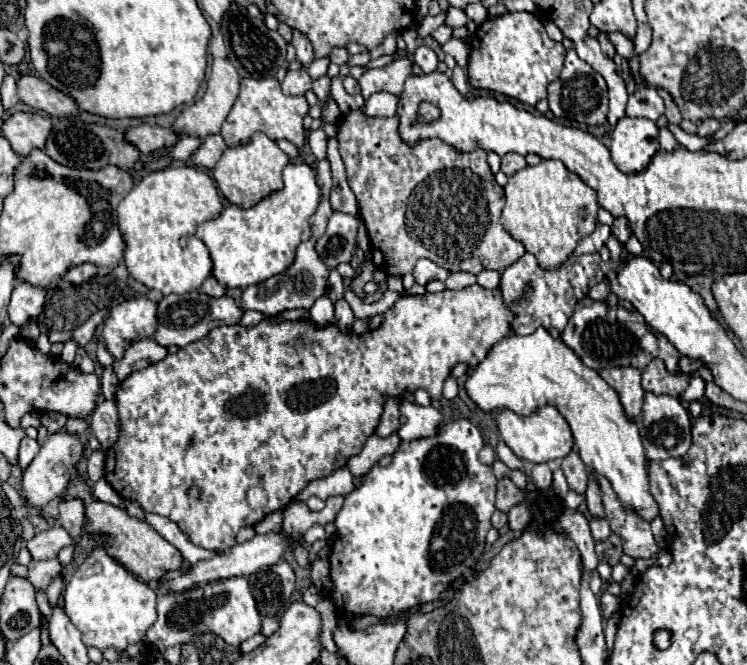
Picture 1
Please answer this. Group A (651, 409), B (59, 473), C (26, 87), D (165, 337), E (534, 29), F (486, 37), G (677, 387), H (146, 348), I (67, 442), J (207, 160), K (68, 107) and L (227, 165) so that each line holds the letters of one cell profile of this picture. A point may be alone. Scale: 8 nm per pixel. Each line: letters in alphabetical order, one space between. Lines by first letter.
A
B I
C K
D
E F
G
H
J
L

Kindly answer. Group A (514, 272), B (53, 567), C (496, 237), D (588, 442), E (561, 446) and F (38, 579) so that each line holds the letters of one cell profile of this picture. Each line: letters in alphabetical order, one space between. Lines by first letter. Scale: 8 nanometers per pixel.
A
B F
C
D
E

